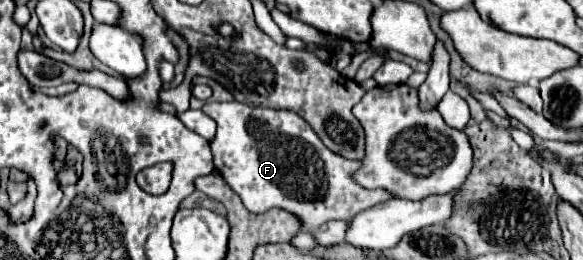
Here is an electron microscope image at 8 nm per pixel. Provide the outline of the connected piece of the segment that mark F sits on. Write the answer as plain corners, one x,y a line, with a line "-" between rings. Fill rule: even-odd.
207,102
201,110
217,122
217,134
211,140
215,168
221,172
229,188
239,194
243,206
249,212
267,212
271,208
281,208
295,214
299,222
303,222
303,232
313,232
325,222
353,218
359,210
371,208
391,198
385,190
365,190
353,182
349,174
359,168
359,162
347,160
325,148
311,126
291,110
271,110
239,102

